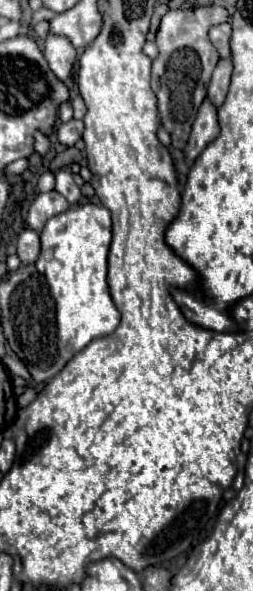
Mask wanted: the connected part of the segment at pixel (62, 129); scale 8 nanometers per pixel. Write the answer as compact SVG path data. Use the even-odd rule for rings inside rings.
M69 120L57 128L57 136L63 146L73 146L81 138L81 134L83 134L83 120Z

